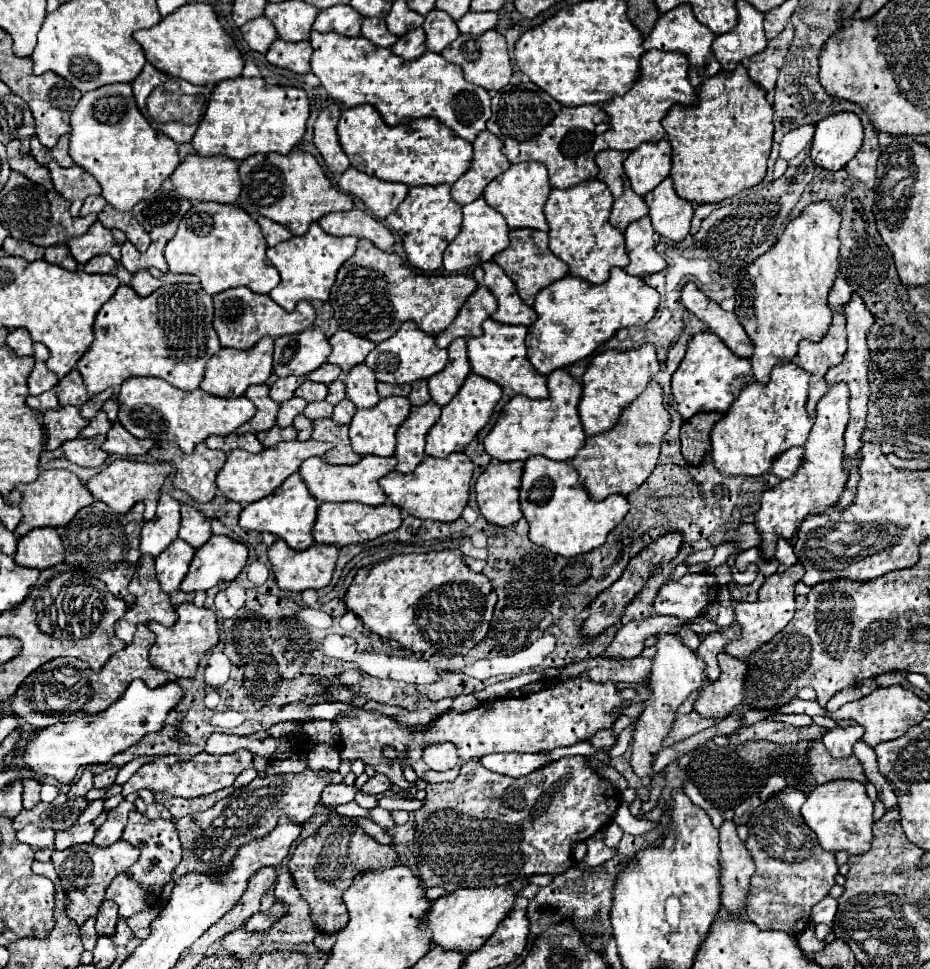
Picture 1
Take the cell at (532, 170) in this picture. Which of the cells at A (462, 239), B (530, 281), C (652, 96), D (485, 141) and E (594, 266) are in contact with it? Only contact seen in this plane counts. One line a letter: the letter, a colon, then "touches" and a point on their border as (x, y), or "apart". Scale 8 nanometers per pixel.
A: touches (497, 211)
B: touches (530, 228)
C: touches (539, 162)
D: touches (494, 178)
E: touches (544, 212)

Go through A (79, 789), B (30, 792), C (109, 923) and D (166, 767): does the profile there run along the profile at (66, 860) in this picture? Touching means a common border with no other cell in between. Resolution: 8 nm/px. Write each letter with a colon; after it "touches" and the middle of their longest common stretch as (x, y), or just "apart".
A: apart
B: apart
C: touches (99, 907)
D: apart

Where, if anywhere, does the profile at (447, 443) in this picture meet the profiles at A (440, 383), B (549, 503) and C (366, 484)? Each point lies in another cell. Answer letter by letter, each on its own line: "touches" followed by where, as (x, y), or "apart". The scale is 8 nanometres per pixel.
A: touches (458, 390)
B: apart
C: apart

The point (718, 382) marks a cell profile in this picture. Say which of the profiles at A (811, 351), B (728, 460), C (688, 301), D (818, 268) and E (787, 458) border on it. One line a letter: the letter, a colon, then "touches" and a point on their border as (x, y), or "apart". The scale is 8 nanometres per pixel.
A: apart
B: touches (737, 395)
C: touches (725, 344)
D: touches (752, 369)
E: apart

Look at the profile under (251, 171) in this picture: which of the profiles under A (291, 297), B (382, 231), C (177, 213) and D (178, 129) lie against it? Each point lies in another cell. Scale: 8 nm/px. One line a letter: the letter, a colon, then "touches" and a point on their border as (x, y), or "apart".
A: touches (307, 230)
B: touches (334, 211)
C: apart
D: apart

